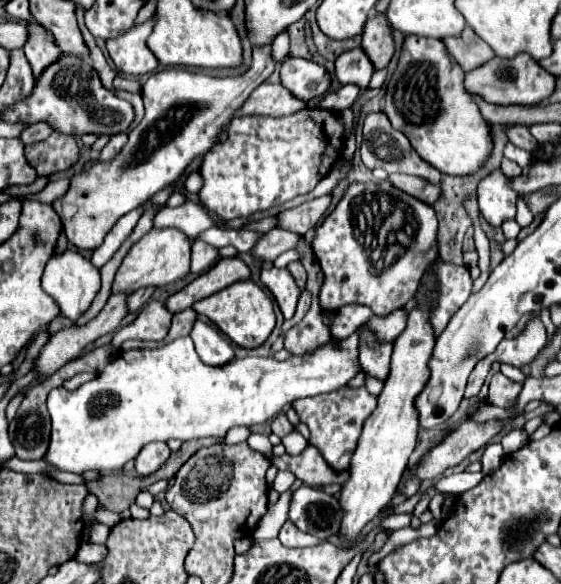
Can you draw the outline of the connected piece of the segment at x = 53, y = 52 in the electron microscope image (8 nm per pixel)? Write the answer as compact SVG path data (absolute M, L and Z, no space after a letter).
M35 22L25 24L29 26L29 42L25 42L23 52L33 68L33 76L37 78L51 62L59 58L59 46L53 42L49 30L41 30L41 26L35 26Z

